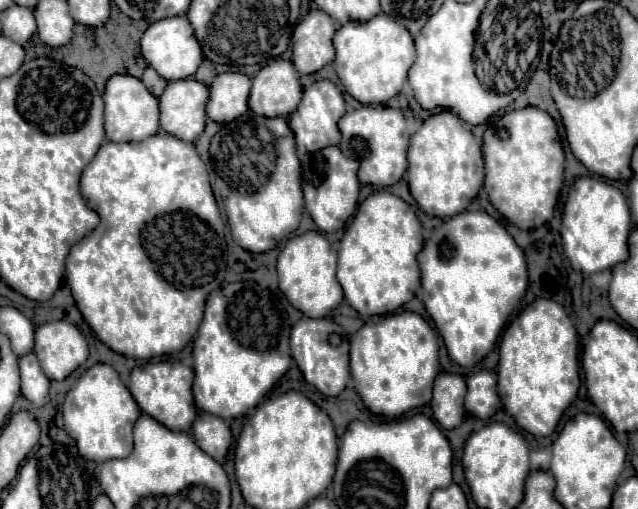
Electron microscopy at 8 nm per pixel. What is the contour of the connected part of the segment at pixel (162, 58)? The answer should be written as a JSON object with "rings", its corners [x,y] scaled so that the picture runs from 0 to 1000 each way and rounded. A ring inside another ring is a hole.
{"rings":[[[271,31],[249,43],[234,47],[221,75],[221,106],[246,138],[246,145],[259,157],[287,157],[306,145],[309,130],[318,118],[315,90],[303,67],[303,55],[290,31]]]}

